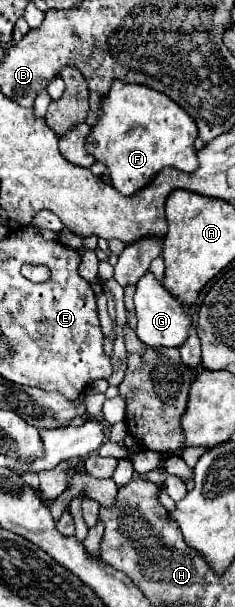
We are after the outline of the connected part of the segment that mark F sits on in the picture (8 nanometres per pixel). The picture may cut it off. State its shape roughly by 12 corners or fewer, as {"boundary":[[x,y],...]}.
{"boundary":[[115,79],[85,151],[121,195],[195,171],[193,119]]}

